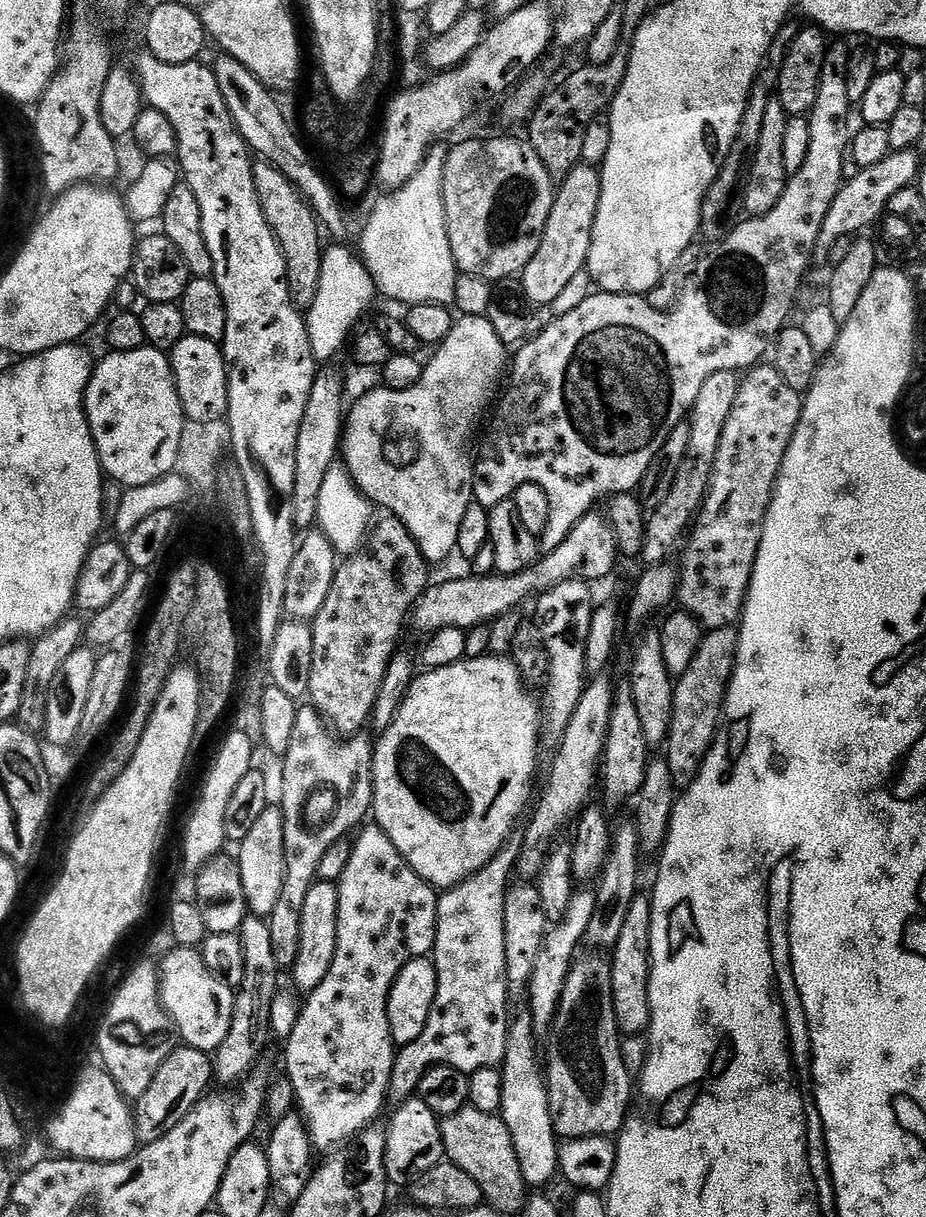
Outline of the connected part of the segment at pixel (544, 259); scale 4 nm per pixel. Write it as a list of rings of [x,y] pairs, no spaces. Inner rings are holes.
[[[577,166],[563,177],[564,185],[559,185],[556,201],[550,210],[550,218],[546,222],[546,230],[542,238],[542,246],[538,246],[538,254],[530,258],[522,273],[524,280],[524,292],[532,304],[544,304],[551,306],[554,298],[566,290],[566,286],[574,279],[574,274],[584,272],[588,266],[588,255],[592,245],[594,234],[594,222],[598,214],[598,202],[600,201],[600,173],[592,166]]]

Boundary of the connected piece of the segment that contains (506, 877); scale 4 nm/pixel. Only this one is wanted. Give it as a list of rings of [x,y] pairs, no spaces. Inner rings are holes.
[[[510,838],[499,854],[482,870],[467,876],[461,884],[445,891],[439,897],[440,922],[436,930],[434,963],[438,974],[438,994],[432,1007],[426,1030],[418,1034],[414,1042],[403,1045],[396,1058],[396,1072],[408,1080],[416,1080],[420,1075],[447,1058],[457,1069],[465,1073],[476,1073],[480,1068],[493,1067],[503,1061],[505,1052],[510,1047],[510,1027],[508,1028],[508,967],[506,966],[506,894],[513,883],[512,871],[521,863],[520,851],[523,839]]]

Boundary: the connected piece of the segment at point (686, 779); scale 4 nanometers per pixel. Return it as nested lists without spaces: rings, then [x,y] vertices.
[[[735,627],[718,628],[718,634],[709,631],[701,639],[698,654],[694,662],[675,681],[672,694],[672,725],[668,727],[666,741],[666,759],[670,774],[677,789],[687,790],[694,782],[697,772],[704,765],[704,759],[716,743],[722,728],[724,700],[728,696],[728,683],[732,681],[732,672],[736,669],[736,651],[740,641],[739,631]]]

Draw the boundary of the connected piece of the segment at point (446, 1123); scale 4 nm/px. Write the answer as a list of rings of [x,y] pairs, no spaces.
[[[464,1106],[445,1115],[440,1129],[444,1135],[447,1155],[455,1163],[477,1173],[485,1172],[504,1192],[525,1191],[526,1185],[520,1169],[520,1160],[516,1157],[516,1147],[512,1145],[512,1131],[504,1123],[503,1115],[483,1112],[473,1106]]]

